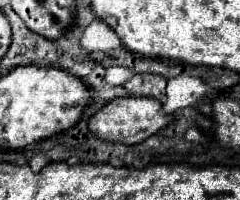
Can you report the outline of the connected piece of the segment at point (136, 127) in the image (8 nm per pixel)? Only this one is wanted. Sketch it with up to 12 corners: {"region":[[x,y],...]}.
{"region":[[122,97],[88,123],[100,139],[136,145],[174,121],[162,103]]}

